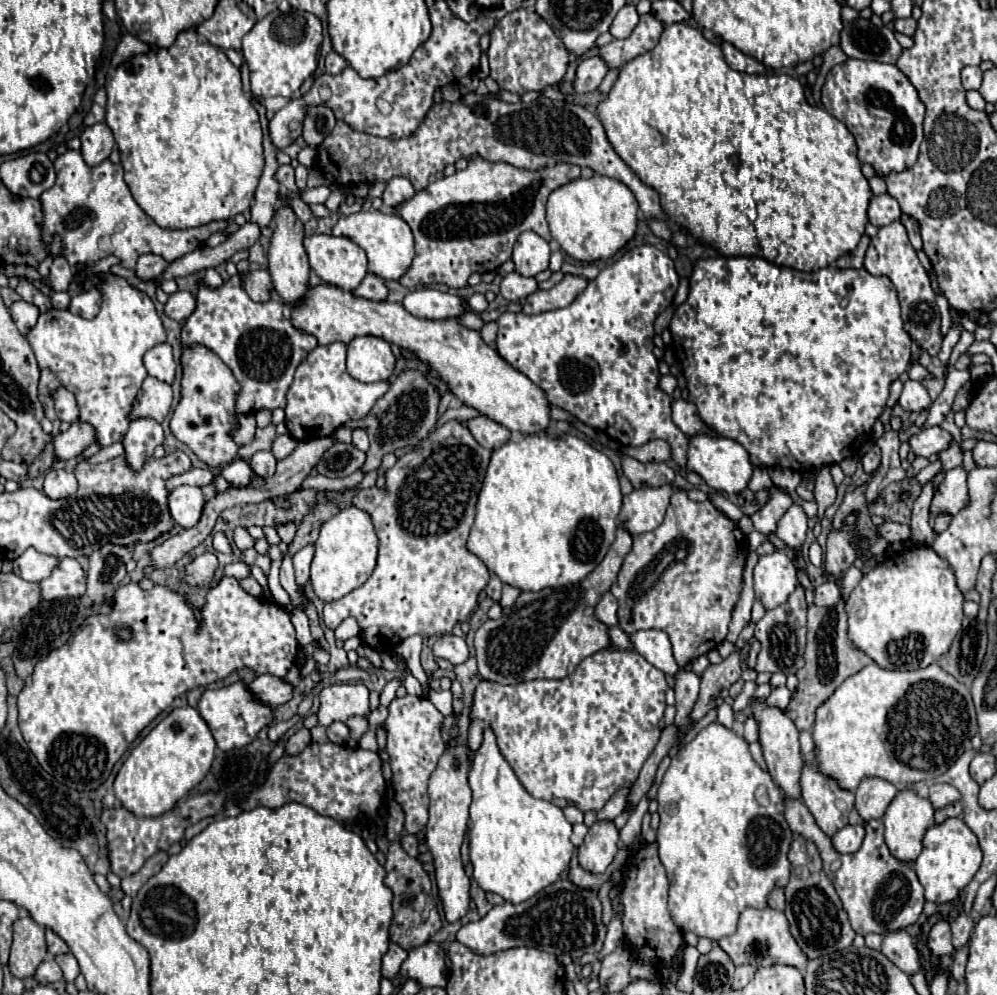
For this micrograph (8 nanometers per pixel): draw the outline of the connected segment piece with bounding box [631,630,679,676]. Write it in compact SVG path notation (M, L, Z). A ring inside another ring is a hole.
M639 630L639 634L631 636L631 642L635 650L655 668L663 670L669 676L675 676L679 672L679 666L673 658L671 642L661 630Z

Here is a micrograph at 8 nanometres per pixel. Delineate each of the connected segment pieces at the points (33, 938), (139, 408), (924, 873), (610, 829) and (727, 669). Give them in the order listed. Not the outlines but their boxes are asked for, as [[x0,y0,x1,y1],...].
[[9,918,45,978],[131,376,173,422],[915,818,981,904],[579,820,619,874],[691,622,755,720]]

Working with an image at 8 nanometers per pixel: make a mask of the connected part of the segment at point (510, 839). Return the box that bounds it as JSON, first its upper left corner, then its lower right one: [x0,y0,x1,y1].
[469,730,575,904]

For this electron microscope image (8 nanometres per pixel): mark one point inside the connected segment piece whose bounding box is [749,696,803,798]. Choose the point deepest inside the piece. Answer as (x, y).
(779, 738)

